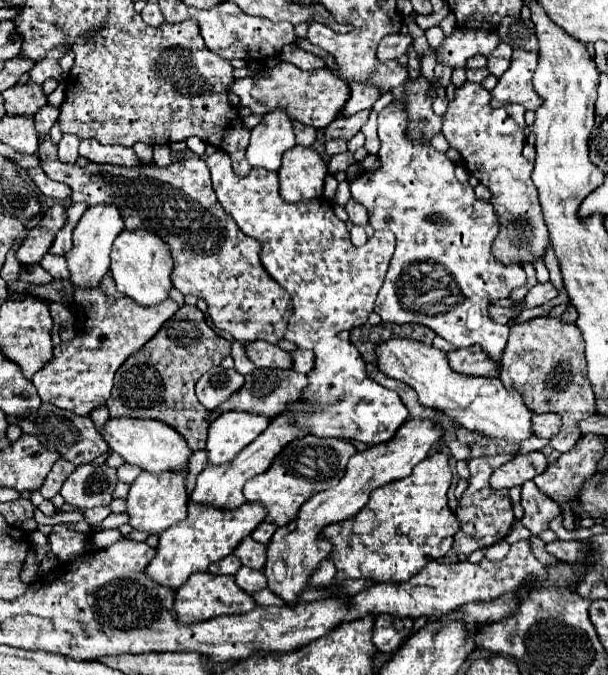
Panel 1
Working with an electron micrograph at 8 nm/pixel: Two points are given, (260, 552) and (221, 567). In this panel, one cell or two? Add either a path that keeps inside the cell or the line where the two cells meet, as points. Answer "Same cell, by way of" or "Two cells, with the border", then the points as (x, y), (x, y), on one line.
Two cells, with the border (232, 554), (235, 554), (237, 557), (239, 557), (242, 566)

